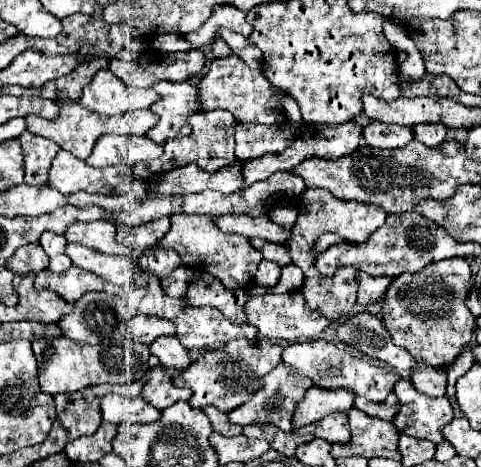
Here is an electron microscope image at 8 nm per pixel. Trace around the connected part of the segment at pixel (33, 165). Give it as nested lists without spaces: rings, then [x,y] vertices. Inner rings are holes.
[[[22,133],[18,139],[22,145],[22,155],[24,155],[24,181],[28,185],[48,185],[48,171],[54,155],[60,151],[56,143],[50,139],[32,135],[32,133]]]

